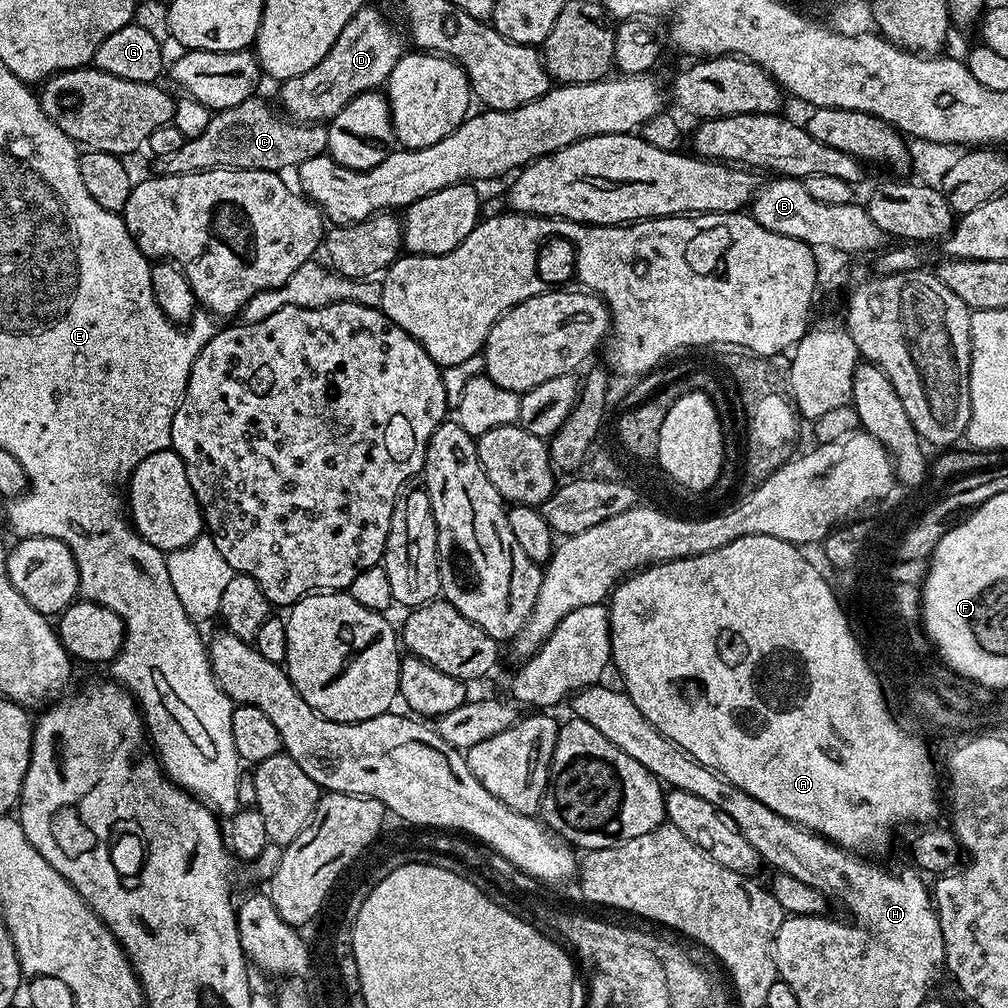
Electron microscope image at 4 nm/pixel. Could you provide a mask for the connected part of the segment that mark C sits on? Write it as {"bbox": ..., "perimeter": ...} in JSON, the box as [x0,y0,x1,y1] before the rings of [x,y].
{"bbox":[155,95,328,176],"perimeter":[[[254,95],[246,102],[238,102],[238,106],[233,108],[213,111],[210,122],[202,134],[187,137],[179,150],[155,157],[155,175],[177,176],[191,172],[205,172],[211,168],[253,168],[254,170],[283,173],[284,168],[299,169],[302,162],[307,162],[309,158],[318,158],[327,153],[328,130],[324,124],[306,124],[299,120],[293,120],[291,116],[275,107],[272,109],[266,101],[260,99],[259,95]]]}

